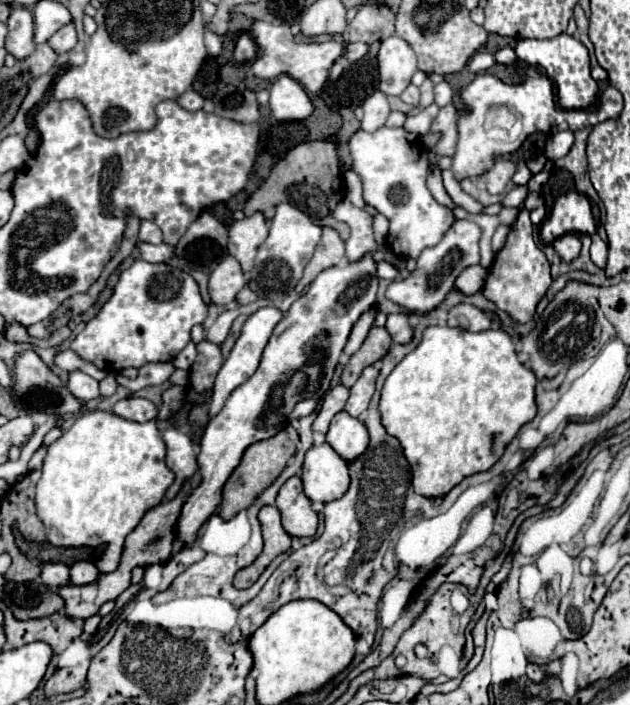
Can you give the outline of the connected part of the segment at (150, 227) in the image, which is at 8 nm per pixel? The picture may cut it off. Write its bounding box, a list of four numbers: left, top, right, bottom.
[138,221,162,245]

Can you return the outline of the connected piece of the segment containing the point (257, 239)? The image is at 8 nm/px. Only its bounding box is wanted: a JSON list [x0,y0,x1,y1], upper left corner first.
[228,213,268,275]

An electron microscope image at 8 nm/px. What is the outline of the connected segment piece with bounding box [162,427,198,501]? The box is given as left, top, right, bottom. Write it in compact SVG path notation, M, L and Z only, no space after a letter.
M166 429L162 433L164 443L166 443L166 465L174 471L176 479L166 491L166 499L174 499L182 485L196 473L196 455L192 451L192 441L188 435L180 433L178 429Z

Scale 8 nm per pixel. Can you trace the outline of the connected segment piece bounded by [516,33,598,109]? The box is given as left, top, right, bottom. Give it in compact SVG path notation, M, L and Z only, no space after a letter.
M560 33L558 37L552 37L552 39L542 39L542 41L540 39L522 39L516 45L516 55L518 55L518 61L522 61L526 65L546 69L546 73L550 75L550 79L556 85L558 103L564 109L582 109L596 101L598 83L590 77L590 57L588 57L586 47L578 39L574 39L566 33Z

